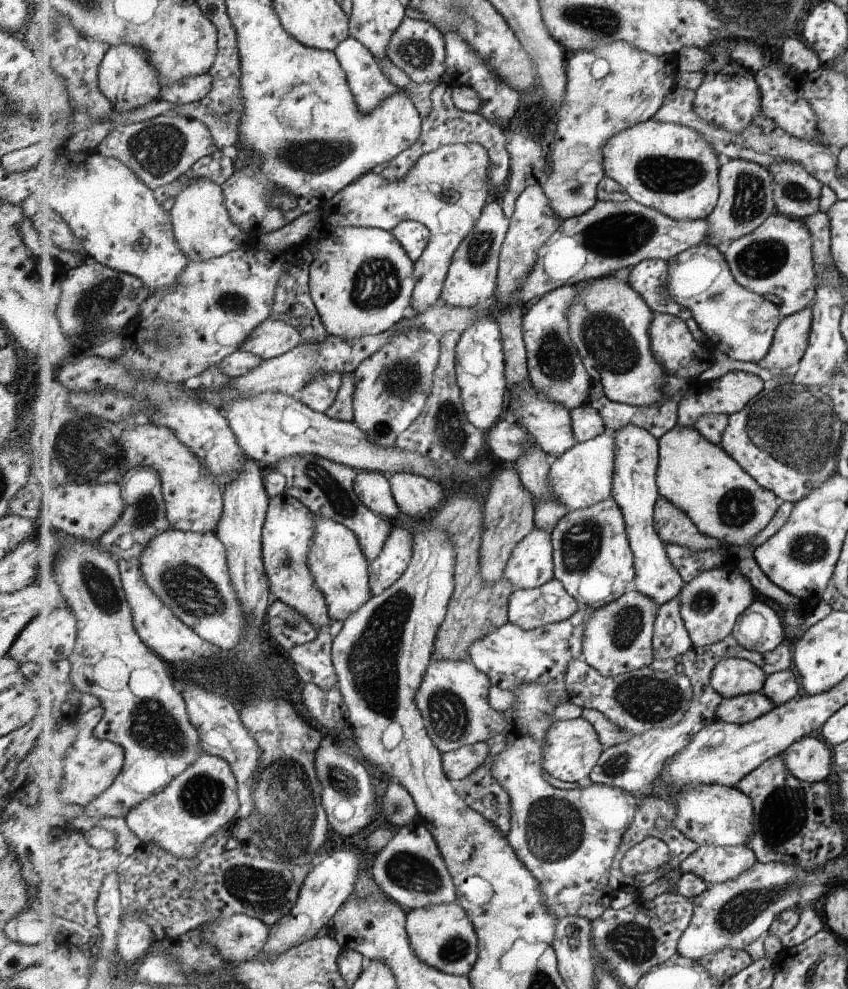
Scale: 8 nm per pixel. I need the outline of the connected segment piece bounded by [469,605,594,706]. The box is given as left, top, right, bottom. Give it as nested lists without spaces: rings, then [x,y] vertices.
[[[581,605],[571,618],[535,630],[523,630],[511,622],[504,624],[471,646],[471,660],[481,672],[490,676],[491,683],[497,688],[515,692],[527,682],[545,682],[551,685],[551,702],[555,702],[555,706],[570,702],[565,674],[573,660],[583,658],[585,628],[593,611],[590,607]]]

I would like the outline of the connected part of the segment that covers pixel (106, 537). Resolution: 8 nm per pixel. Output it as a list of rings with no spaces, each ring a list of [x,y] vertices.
[[[148,466],[131,468],[123,476],[120,483],[122,485],[123,504],[125,504],[121,520],[109,532],[105,532],[99,538],[98,543],[105,550],[109,550],[117,560],[122,561],[139,558],[153,538],[163,534],[165,530],[170,530],[170,522],[164,499],[162,476],[158,470]]]

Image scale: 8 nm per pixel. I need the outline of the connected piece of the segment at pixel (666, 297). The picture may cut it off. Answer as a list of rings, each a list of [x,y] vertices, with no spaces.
[[[647,259],[629,268],[630,284],[640,292],[655,312],[673,314],[687,320],[693,314],[673,300],[669,292],[669,263],[661,259]]]

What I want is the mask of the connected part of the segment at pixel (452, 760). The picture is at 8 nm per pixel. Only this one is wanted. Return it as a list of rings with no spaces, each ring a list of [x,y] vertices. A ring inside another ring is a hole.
[[[487,741],[464,746],[445,756],[445,766],[453,782],[463,781],[488,762],[490,746]]]

